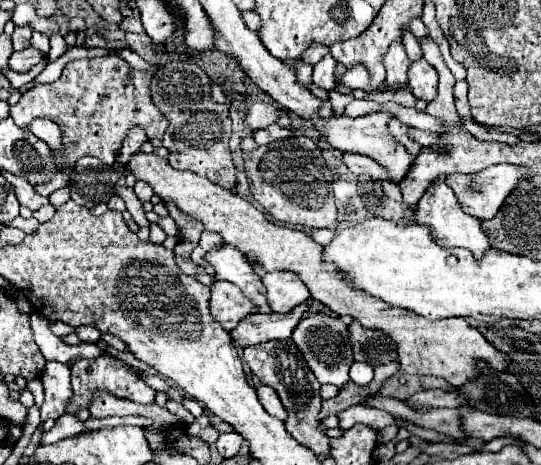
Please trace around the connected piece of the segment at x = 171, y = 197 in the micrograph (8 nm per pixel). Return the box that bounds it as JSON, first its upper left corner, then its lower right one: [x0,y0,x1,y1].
[128,153,510,387]

